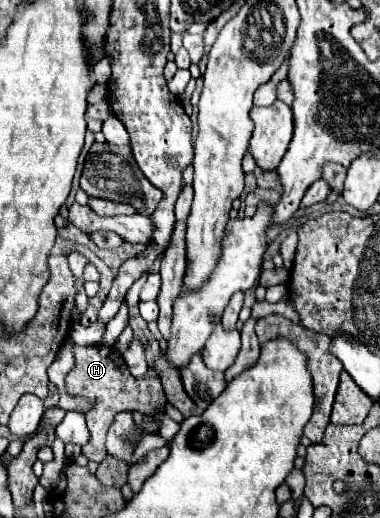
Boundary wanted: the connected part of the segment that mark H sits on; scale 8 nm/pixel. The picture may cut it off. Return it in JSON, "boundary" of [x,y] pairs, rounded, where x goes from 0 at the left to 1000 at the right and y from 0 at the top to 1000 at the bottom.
{"boundary":[[[232,666],[232,670],[195,670],[200,681],[200,708],[174,724],[174,759],[184,766],[221,766],[242,778],[242,786],[221,797],[232,828],[237,828],[237,855],[221,859],[216,878],[226,878],[232,890],[263,894],[279,882],[279,832],[300,809],[305,797],[316,793],[342,793],[342,797],[400,797],[411,782],[426,782],[437,774],[437,763],[426,755],[421,728],[411,712],[389,712],[389,720],[374,732],[358,732],[342,724],[326,689],[300,674],[279,666]]]}

